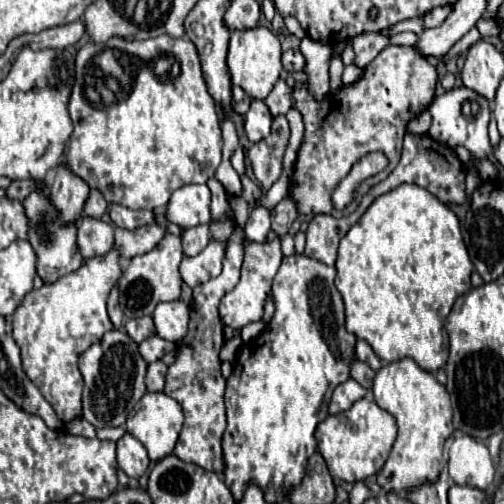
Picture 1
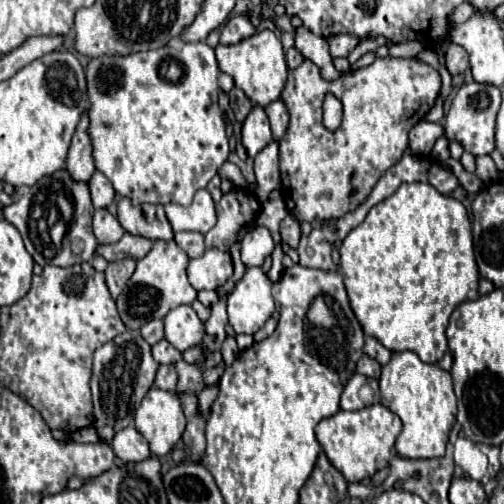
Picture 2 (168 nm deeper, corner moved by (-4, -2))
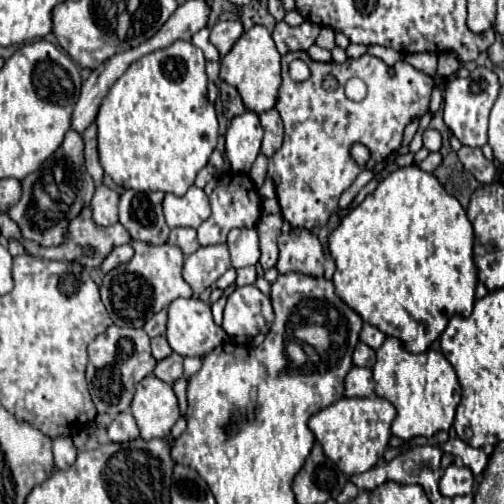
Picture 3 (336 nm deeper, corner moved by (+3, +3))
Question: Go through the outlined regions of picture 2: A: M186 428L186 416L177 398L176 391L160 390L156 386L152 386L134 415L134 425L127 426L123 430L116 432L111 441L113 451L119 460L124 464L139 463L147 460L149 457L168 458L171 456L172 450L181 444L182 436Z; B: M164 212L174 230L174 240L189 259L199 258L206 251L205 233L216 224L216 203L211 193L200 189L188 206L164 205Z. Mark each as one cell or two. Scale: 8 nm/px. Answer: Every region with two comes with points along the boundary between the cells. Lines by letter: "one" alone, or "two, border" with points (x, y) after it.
A: two, border (134, 425), (146, 441), (153, 455)
B: two, border (174, 233), (180, 230), (193, 230), (200, 231), (204, 235)

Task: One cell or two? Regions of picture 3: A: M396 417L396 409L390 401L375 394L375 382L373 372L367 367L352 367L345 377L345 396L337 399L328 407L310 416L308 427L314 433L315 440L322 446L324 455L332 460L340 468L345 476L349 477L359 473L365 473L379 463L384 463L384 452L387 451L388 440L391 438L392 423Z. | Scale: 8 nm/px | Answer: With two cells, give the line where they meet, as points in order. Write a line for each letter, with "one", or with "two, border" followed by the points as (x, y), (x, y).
A: two, border (374, 394), (372, 393), (369, 396), (345, 396)

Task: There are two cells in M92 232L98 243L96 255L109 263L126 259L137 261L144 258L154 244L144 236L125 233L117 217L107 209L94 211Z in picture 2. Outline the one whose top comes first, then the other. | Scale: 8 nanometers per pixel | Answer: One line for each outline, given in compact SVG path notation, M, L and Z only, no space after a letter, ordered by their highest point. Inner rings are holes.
M107 209L94 211L92 232L95 235L98 245L118 242L126 234L121 224L117 221L117 217L111 215Z
M126 232L118 242L98 245L96 255L102 256L109 263L126 259L137 261L148 254L153 244L154 241L149 238Z

